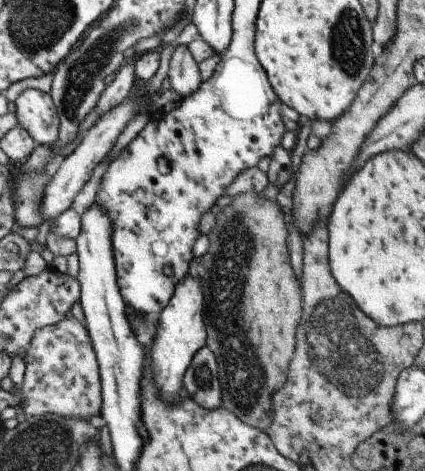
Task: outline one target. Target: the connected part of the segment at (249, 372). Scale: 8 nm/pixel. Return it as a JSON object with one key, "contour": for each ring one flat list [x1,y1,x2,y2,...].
{"contour":[[261,193,237,194,230,201,229,205,220,208,215,214,216,224,212,231,205,235,207,238,207,249,200,254,198,263,199,285,203,288,203,325,205,330,205,347,208,347,215,358,217,364,217,381,219,384,219,395,221,407,240,419,245,425,265,433,269,425,269,415,271,411,270,395,276,392,284,381,288,361,293,357,295,347,295,328,301,317,301,292,299,279,294,277,294,271,290,266,288,247,286,246,287,231,284,227,284,219,278,205,274,201,264,199]]}

